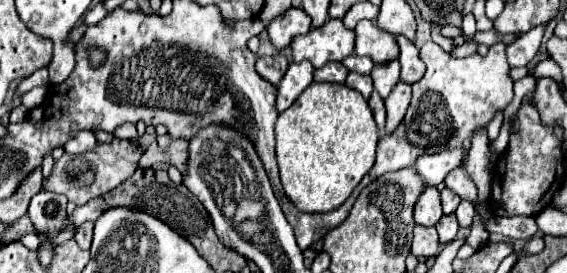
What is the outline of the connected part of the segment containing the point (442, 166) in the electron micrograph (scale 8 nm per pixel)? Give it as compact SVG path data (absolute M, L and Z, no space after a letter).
M455 148L455 150L447 150L447 152L439 152L439 154L423 154L417 158L417 162L413 164L413 168L417 170L417 174L423 178L423 182L427 186L437 186L445 180L447 172L451 172L453 168L461 166L463 162L463 150Z

